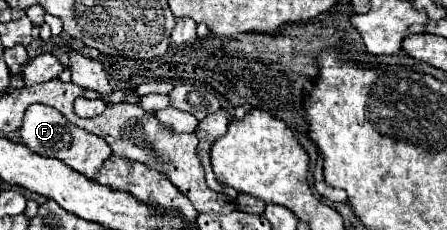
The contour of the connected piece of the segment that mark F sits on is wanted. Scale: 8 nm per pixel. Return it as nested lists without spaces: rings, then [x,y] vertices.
[[[34,104],[26,108],[24,122],[20,128],[20,138],[32,152],[40,156],[58,158],[66,166],[78,170],[80,174],[86,174],[86,178],[92,178],[92,180],[100,172],[104,160],[112,156],[112,146],[104,138],[94,136],[78,126],[72,126],[58,110],[54,110],[52,106],[44,106],[44,104]]]

